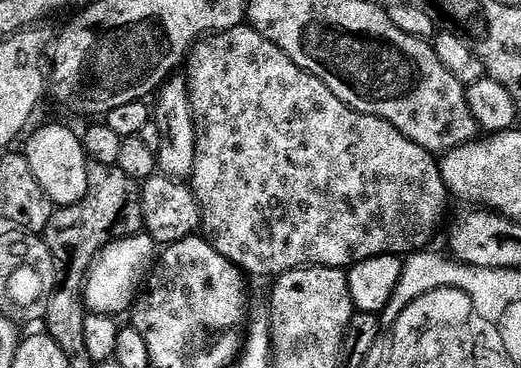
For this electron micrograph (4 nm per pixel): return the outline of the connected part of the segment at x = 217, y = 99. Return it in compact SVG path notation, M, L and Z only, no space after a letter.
M250 25L235 26L222 34L210 35L195 43L190 51L191 74L189 89L191 92L191 111L195 117L195 163L189 179L189 185L195 192L199 209L203 212L201 223L202 237L221 256L225 256L240 271L248 275L256 274L259 278L278 279L280 274L290 270L300 270L302 266L337 266L350 268L361 260L373 256L392 253L407 256L412 252L423 252L435 238L439 225L443 222L443 209L447 206L449 191L443 182L443 172L436 155L425 148L413 144L393 124L381 120L372 114L362 114L346 106L317 76L305 72L281 48L277 48L265 36L261 36Z

